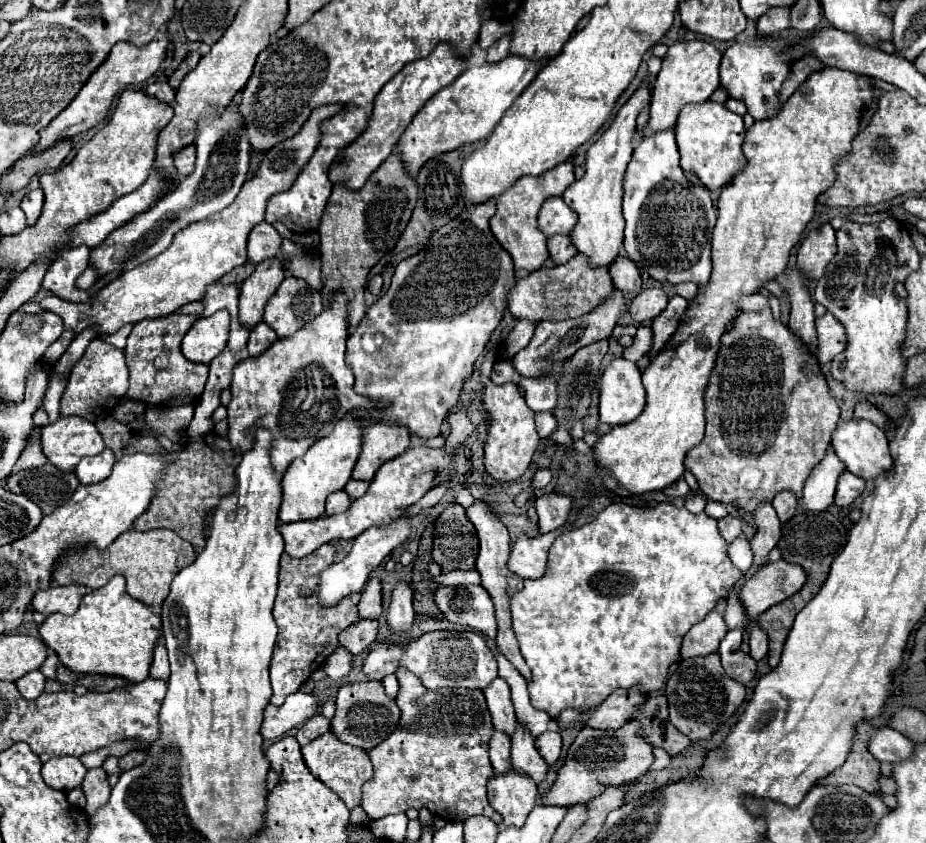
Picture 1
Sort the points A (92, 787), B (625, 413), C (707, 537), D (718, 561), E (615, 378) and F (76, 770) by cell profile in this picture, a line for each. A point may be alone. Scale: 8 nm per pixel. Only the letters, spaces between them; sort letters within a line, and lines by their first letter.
A
B E
C D
F

